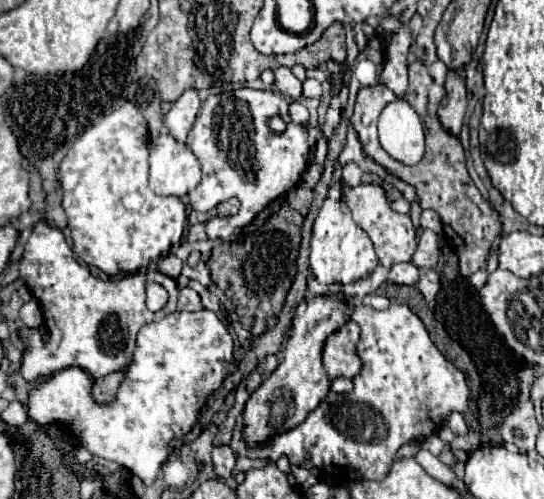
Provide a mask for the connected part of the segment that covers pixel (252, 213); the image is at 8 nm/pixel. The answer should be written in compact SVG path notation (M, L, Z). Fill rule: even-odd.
M236 89L208 97L200 107L196 125L192 127L186 145L202 165L202 181L190 195L192 209L208 213L232 197L240 201L236 215L212 217L204 223L208 239L222 241L228 239L234 229L246 227L268 207L268 203L298 185L310 161L306 129L288 119L288 101L274 91ZM274 115L280 115L286 121L286 131L270 131L268 121Z

